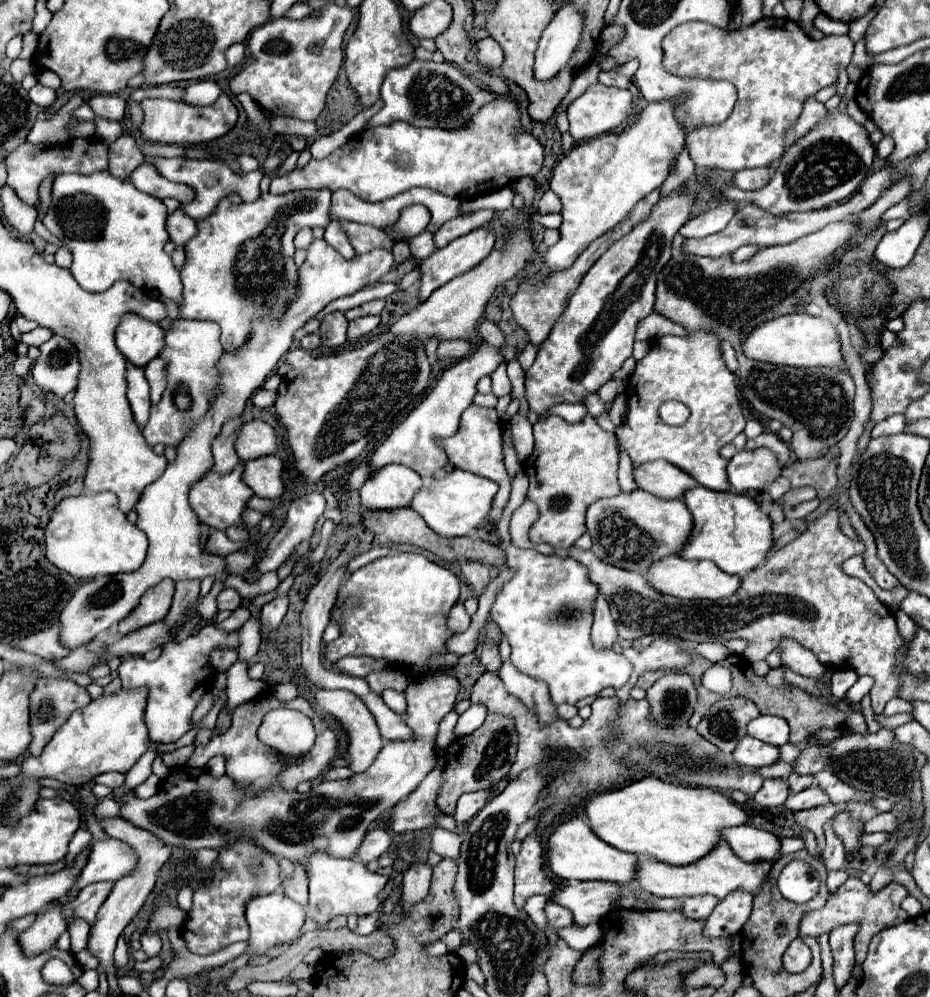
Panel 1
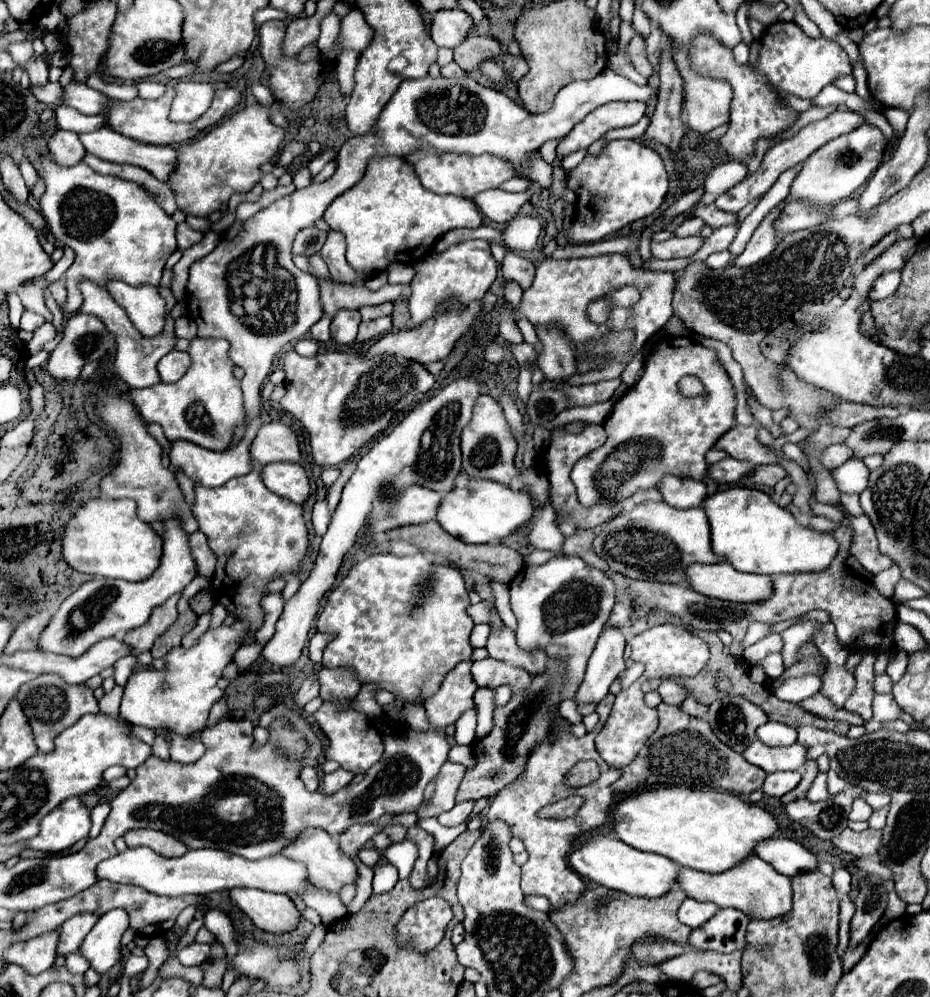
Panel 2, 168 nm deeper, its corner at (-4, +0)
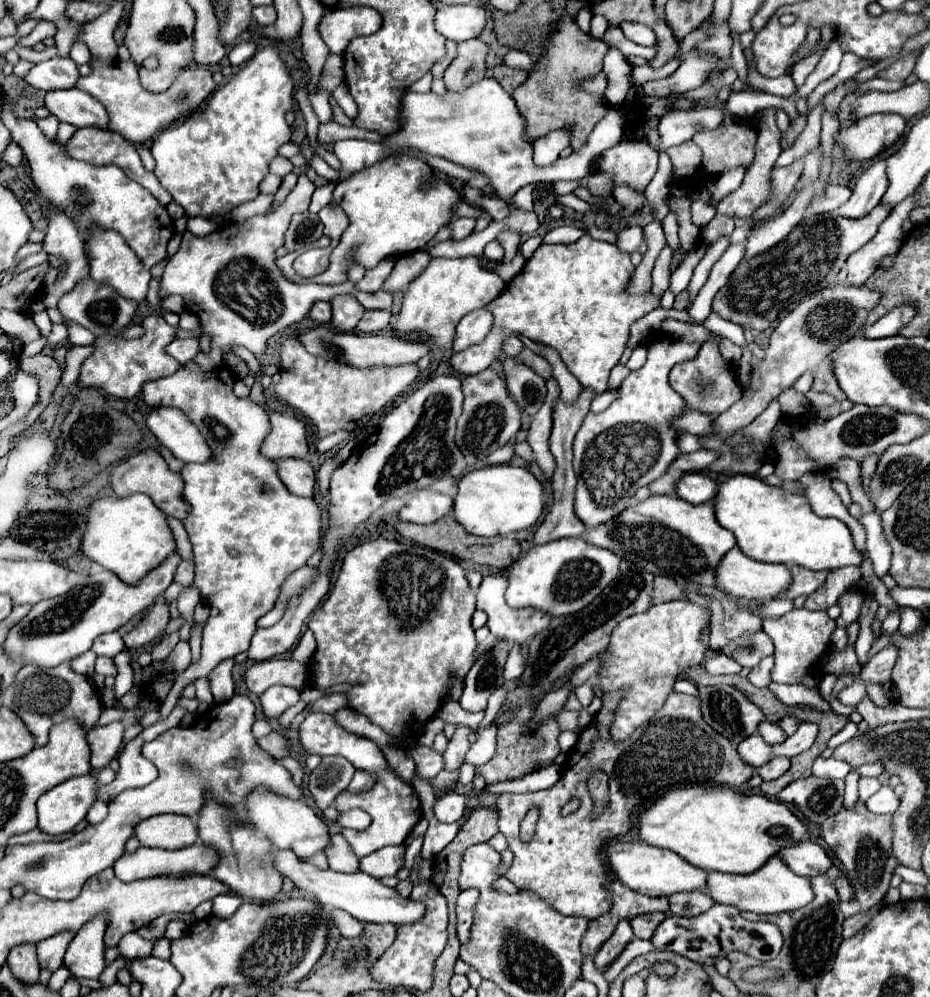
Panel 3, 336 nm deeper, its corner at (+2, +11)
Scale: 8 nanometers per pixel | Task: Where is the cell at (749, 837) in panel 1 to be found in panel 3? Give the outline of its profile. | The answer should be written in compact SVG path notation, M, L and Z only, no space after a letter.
M802 841L802 845L790 845L790 849L780 849L778 857L782 857L782 861L786 861L786 865L794 873L804 877L826 873L826 869L832 865L824 849L812 841Z

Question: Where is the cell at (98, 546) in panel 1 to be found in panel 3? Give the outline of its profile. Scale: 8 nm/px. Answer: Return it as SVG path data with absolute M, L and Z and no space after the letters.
M136 493L136 495L130 495L130 497L100 497L100 499L92 501L90 509L88 509L86 533L82 535L80 549L88 559L104 565L104 569L116 573L128 585L134 585L150 569L158 567L176 549L176 543L172 539L172 533L170 533L170 527L166 523L164 513L160 509L154 509L154 503L152 503L152 499L148 495Z

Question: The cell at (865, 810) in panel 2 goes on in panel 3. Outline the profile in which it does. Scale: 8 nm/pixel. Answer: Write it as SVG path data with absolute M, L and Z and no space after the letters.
M860 777L860 781L858 781L860 801L868 801L880 787L882 787L882 785L880 785L878 779L872 779L872 777Z

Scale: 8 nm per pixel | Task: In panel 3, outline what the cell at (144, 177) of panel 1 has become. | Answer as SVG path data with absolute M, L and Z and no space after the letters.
M90 127L90 129L78 129L78 131L74 133L74 137L66 143L66 149L68 149L68 155L70 155L70 157L76 157L76 159L80 159L80 161L88 161L88 163L92 163L92 165L110 165L110 163L112 163L112 165L118 165L130 179L134 179L136 183L140 183L142 187L146 187L162 205L168 205L168 203L172 201L170 193L158 183L156 175L144 169L144 165L142 165L138 153L136 153L136 149L134 149L134 145L128 143L122 135L118 135L118 133L114 133L114 131L98 131L98 129L92 129L92 127Z

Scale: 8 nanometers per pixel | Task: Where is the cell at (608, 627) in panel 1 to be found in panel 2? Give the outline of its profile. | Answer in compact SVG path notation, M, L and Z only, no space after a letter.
M604 630L588 660L582 684L576 690L576 704L598 704L606 698L610 684L624 670L624 636L620 630Z

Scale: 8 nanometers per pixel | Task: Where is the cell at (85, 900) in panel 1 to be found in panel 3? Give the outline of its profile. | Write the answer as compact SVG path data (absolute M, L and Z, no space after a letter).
M62 931L56 933L44 941L38 943L38 961L42 967L56 971L62 965L62 957L70 945L70 941L74 939L72 931Z

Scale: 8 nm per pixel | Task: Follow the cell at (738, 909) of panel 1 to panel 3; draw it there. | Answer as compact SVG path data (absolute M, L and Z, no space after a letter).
M714 903L698 917L666 917L656 929L652 943L656 949L668 949L700 964L714 965L730 951L741 951L762 962L775 959L782 949L782 933L776 925L767 922L746 921L732 905Z

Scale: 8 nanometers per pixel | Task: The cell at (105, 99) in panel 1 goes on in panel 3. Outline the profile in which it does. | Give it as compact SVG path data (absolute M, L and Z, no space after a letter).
M54 57L42 63L36 63L30 73L24 77L26 83L30 83L36 89L44 89L44 91L54 91L54 89L72 89L76 87L80 73L76 63L66 57Z

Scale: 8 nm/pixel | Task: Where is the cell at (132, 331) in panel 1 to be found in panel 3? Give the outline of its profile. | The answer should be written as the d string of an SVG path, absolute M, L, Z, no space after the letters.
M92 231L86 241L86 255L90 263L90 275L94 281L102 281L104 285L114 287L116 293L122 293L122 297L144 303L148 295L148 283L150 283L150 271L144 269L144 265L138 261L138 255L126 245L122 237L114 231Z

